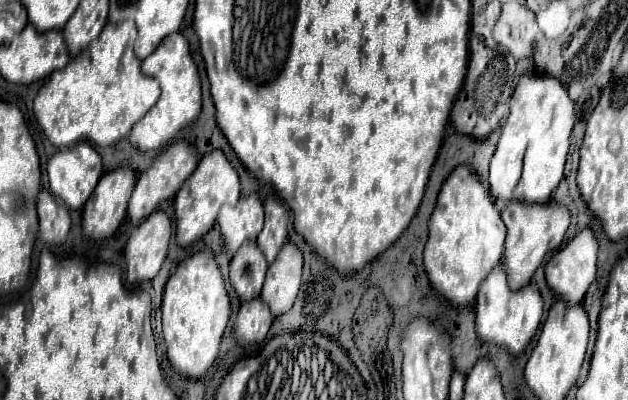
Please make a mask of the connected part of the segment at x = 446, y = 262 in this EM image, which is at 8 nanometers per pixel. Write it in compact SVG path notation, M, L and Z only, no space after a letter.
M458 165L442 183L424 247L424 267L436 293L452 305L472 305L482 279L502 261L504 237L506 227L488 187L468 165Z

